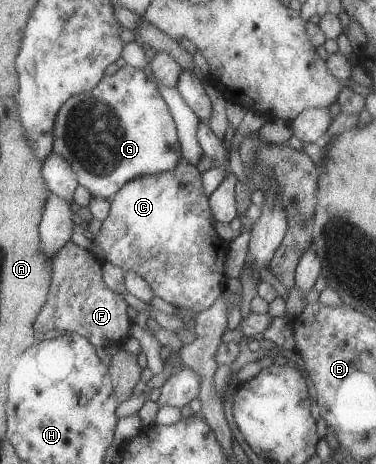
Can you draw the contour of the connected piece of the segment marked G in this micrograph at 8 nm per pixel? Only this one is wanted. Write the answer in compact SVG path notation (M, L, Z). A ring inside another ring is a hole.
M129 64L117 68L113 75L103 76L91 89L72 95L61 104L55 115L52 149L59 153L73 169L77 183L89 191L91 197L109 199L127 181L141 175L155 175L177 165L180 154L175 122L159 91L141 69Z

